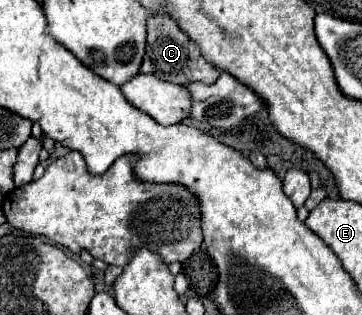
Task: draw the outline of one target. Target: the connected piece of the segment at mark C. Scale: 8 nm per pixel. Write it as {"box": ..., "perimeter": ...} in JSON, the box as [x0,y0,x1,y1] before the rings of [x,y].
{"box":[140,16,220,84],"perimeter":[[[160,16],[148,18],[148,46],[140,72],[158,76],[174,84],[190,84],[190,82],[214,84],[220,76],[220,70],[204,60],[200,48],[196,48],[196,44],[184,32],[180,32],[180,28],[172,20]]]}

